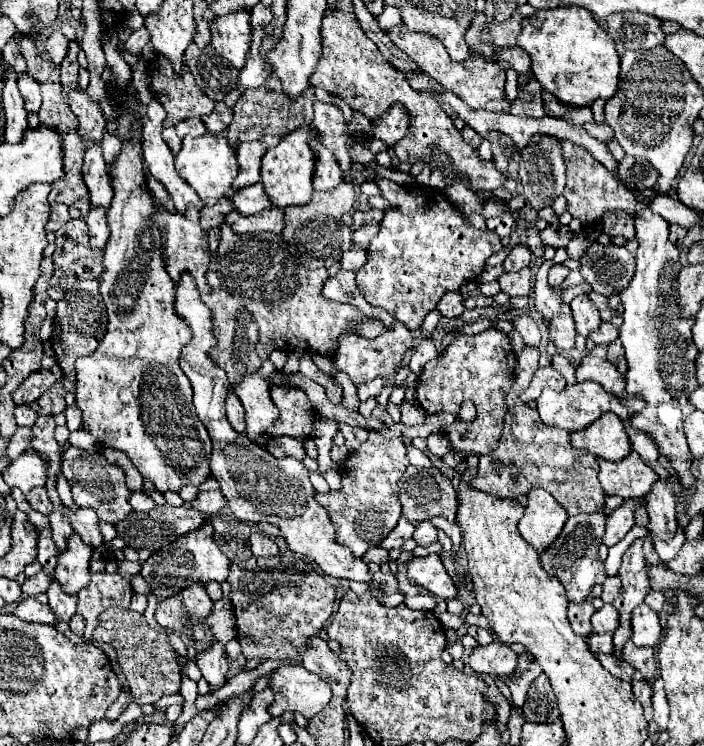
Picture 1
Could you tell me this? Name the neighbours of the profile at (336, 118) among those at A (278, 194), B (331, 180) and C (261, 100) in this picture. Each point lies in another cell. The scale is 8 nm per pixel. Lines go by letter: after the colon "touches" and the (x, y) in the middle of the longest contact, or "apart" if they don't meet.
A: touches (315, 131)
B: touches (334, 156)
C: touches (313, 111)

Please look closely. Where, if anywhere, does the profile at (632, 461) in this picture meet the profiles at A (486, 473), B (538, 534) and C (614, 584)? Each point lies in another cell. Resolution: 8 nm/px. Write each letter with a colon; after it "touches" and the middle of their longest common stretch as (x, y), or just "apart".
A: touches (598, 477)
B: apart
C: apart

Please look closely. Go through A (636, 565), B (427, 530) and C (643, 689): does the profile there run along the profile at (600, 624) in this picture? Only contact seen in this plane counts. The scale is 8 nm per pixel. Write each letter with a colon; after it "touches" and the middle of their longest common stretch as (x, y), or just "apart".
A: touches (618, 617)
B: apart
C: apart

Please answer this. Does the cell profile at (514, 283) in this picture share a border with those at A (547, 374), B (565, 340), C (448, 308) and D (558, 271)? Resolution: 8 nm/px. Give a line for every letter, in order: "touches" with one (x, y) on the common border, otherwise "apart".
A: apart
B: touches (532, 279)
C: apart
D: apart

